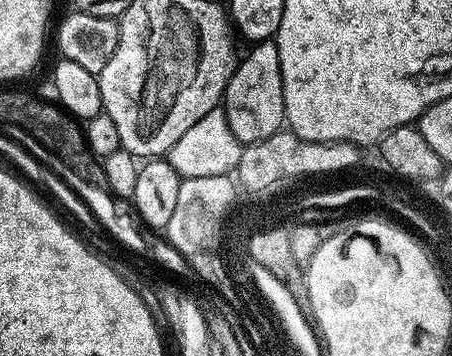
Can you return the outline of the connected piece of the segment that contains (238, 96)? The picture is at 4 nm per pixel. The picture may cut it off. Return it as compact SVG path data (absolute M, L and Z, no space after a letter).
M263 40L252 45L249 53L240 57L231 82L227 82L223 107L227 126L242 146L254 144L271 134L282 131L285 124L283 106L283 74L279 62L279 50L273 40Z

